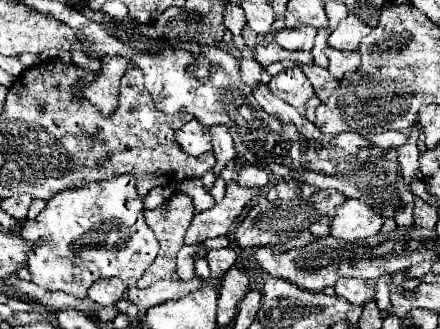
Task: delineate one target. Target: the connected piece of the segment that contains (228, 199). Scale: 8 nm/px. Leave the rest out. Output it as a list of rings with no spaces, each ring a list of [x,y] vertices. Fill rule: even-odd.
[[[230,182],[226,186],[226,196],[220,204],[212,206],[210,210],[204,212],[196,212],[184,242],[186,244],[200,244],[208,238],[216,238],[216,236],[226,236],[230,226],[234,224],[234,220],[242,214],[242,208],[250,204],[252,196],[256,196],[260,190],[254,188],[242,188],[238,186],[238,182]]]

